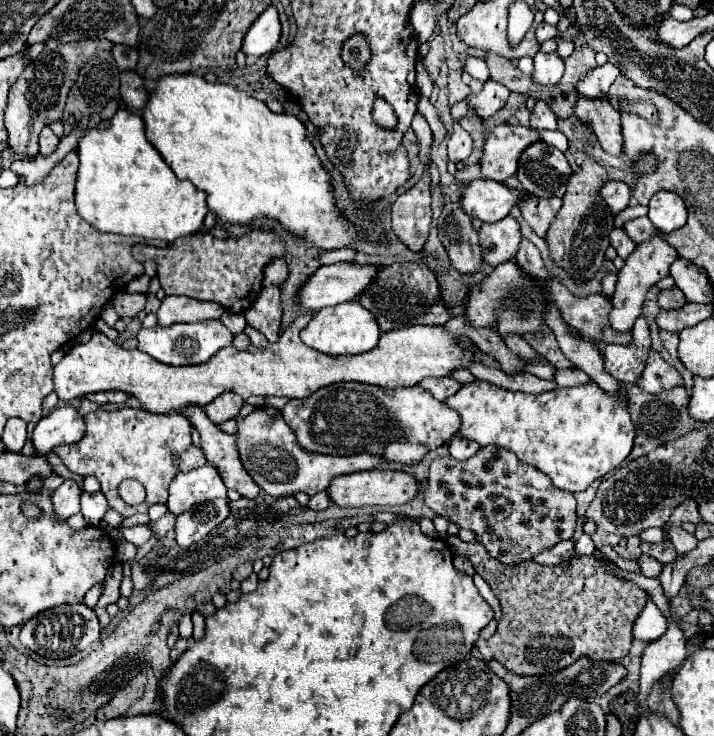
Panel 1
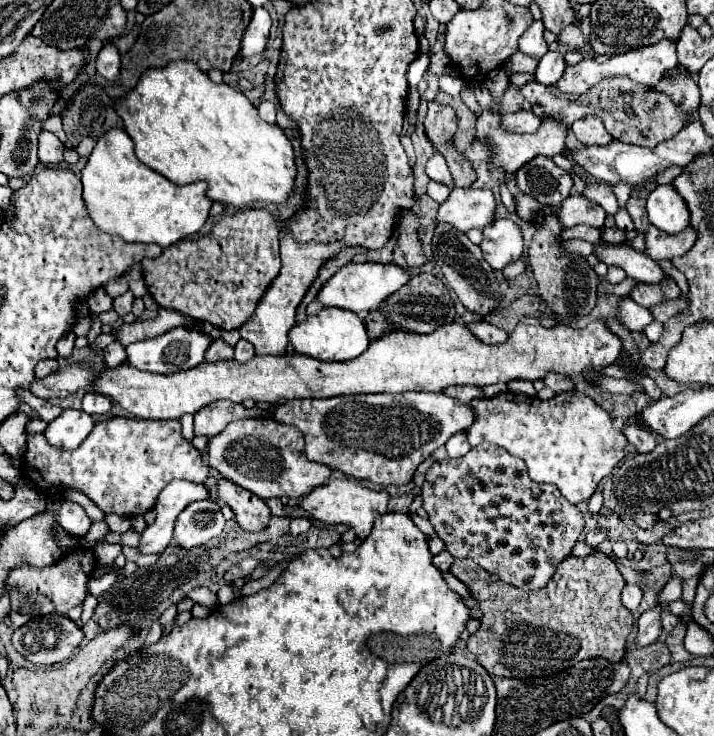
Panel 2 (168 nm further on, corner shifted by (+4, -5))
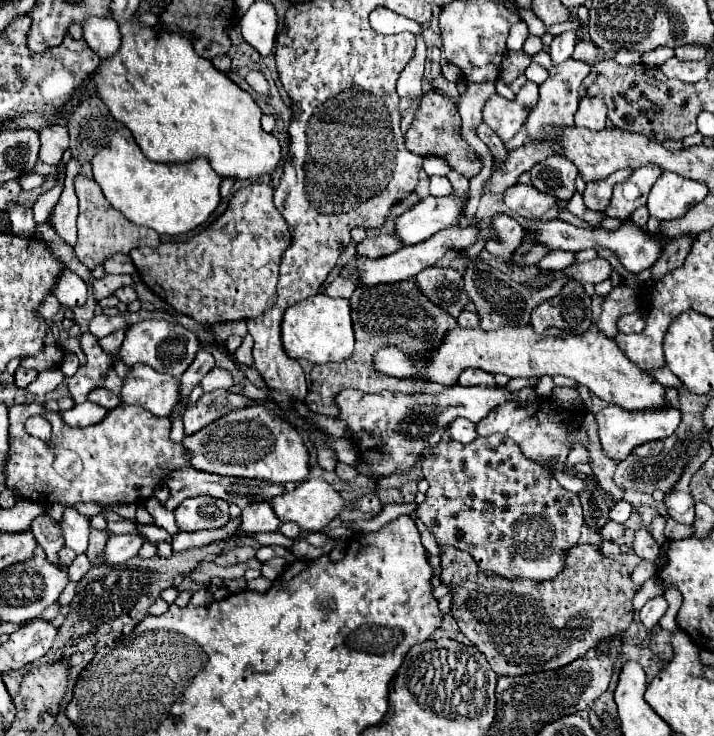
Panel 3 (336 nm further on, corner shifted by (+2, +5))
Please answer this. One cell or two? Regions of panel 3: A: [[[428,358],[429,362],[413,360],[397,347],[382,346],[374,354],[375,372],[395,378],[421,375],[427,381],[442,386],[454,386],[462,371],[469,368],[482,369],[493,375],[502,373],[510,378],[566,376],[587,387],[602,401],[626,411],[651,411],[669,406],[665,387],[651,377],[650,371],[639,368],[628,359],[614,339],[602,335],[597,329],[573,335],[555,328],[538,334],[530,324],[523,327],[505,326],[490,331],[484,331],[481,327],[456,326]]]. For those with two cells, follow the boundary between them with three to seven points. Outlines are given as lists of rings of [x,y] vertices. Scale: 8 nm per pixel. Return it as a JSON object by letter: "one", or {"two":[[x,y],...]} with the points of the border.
{"A":"one"}

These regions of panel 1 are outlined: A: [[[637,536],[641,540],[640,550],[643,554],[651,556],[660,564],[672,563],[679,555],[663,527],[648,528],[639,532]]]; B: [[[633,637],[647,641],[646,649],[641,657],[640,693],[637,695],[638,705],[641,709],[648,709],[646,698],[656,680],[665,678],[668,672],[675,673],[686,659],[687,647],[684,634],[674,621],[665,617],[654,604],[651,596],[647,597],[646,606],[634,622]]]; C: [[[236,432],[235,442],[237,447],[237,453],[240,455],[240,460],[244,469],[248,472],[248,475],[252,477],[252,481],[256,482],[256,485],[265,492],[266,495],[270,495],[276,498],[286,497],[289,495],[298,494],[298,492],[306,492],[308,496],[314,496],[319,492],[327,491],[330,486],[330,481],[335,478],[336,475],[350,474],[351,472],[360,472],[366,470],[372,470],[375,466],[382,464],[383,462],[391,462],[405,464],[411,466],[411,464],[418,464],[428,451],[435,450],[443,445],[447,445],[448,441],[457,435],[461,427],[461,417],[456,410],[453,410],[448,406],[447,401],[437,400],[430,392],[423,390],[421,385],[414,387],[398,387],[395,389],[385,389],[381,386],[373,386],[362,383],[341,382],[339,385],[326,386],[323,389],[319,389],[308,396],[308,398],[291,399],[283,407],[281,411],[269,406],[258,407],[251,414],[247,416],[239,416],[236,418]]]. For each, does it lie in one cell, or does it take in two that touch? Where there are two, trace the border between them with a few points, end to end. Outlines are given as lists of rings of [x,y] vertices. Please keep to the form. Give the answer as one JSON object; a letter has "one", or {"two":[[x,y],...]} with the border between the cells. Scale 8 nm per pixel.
{"A":{"two":[[667,537],[661,542],[641,541]]},"B":{"two":[[669,620],[666,630],[656,639],[647,643]]},"C":{"two":[[281,411],[296,440],[310,451],[340,455],[366,452],[378,456],[383,461]]}}

